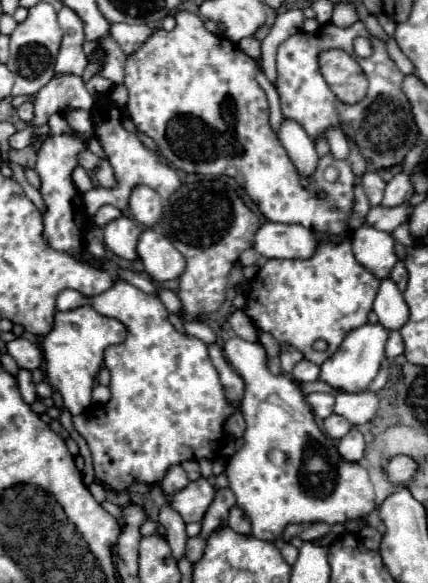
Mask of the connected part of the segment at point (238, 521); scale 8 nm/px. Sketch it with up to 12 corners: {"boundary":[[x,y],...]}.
{"boundary":[[239,507],[229,513],[229,527],[243,535],[251,533],[251,523]]}

